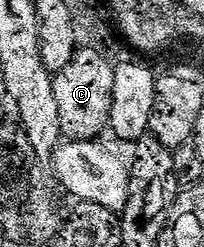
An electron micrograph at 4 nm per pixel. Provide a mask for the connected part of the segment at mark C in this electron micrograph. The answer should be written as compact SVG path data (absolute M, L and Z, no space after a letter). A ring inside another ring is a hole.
M77 50L63 69L55 72L52 80L54 97L57 98L61 136L69 142L93 142L104 132L105 127L92 127L92 119L104 119L111 124L112 101L114 91L115 66L109 64L96 50ZM76 119L76 123L68 123ZM84 127L92 127L91 135L80 135Z

